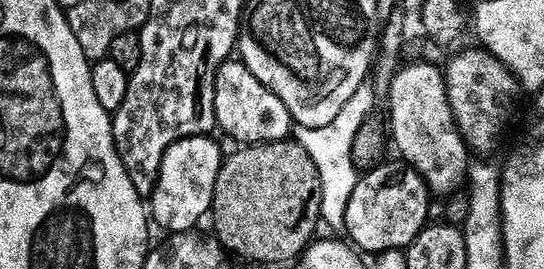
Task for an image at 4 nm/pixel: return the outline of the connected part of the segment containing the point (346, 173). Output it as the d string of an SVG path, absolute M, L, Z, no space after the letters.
M365 79L331 122L326 126L306 129L302 133L304 136L299 136L297 140L307 154L310 154L319 172L320 219L324 225L326 223L337 232L345 229L347 201L351 198L351 192L359 179L359 170L352 156L353 140L360 126L370 117L369 112L375 102L375 93L377 92L374 83L370 79Z

